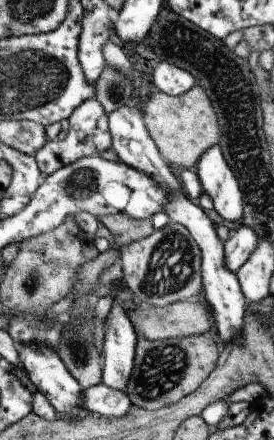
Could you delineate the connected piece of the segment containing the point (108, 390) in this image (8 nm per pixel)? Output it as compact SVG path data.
M100 383L81 393L81 405L99 416L122 417L128 413L132 403L125 392Z

